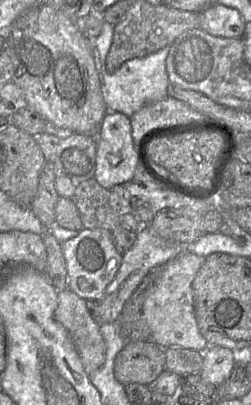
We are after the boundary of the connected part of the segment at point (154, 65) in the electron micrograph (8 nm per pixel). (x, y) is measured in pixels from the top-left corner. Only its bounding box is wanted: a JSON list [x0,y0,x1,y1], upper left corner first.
[93,21,170,117]

